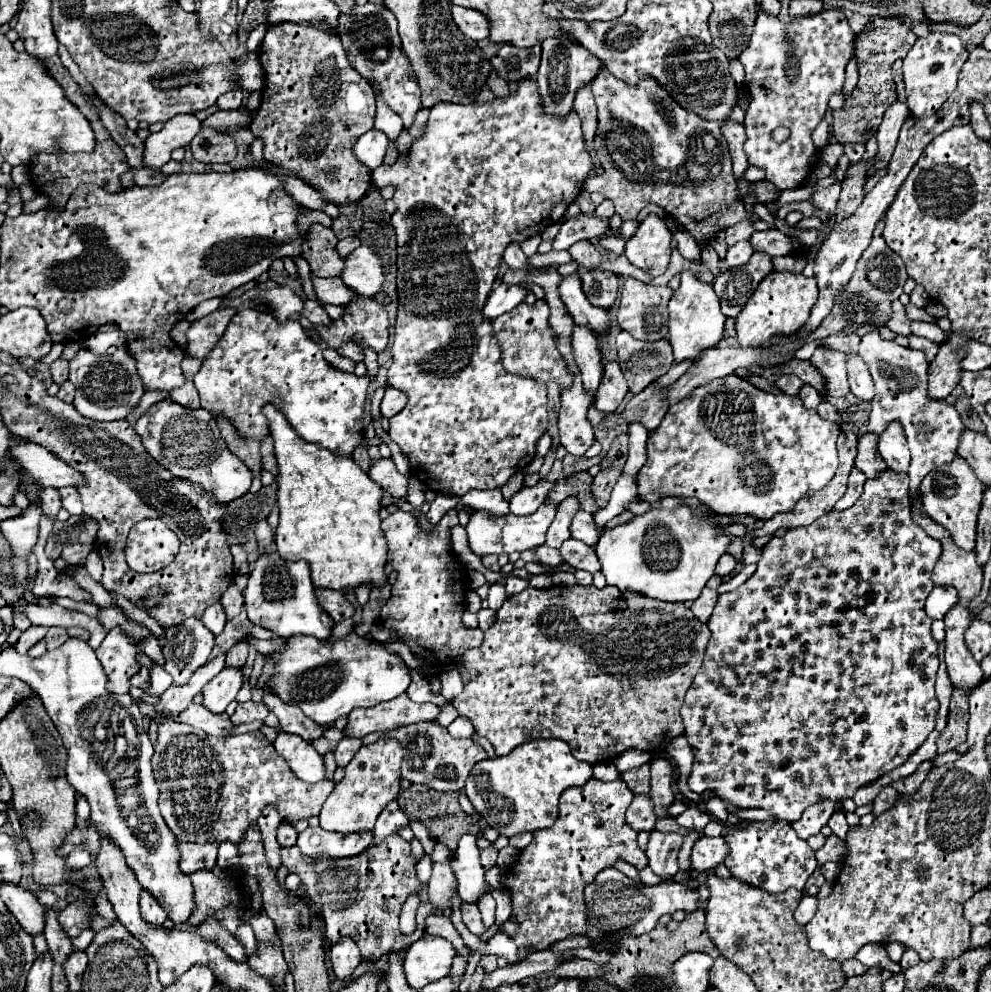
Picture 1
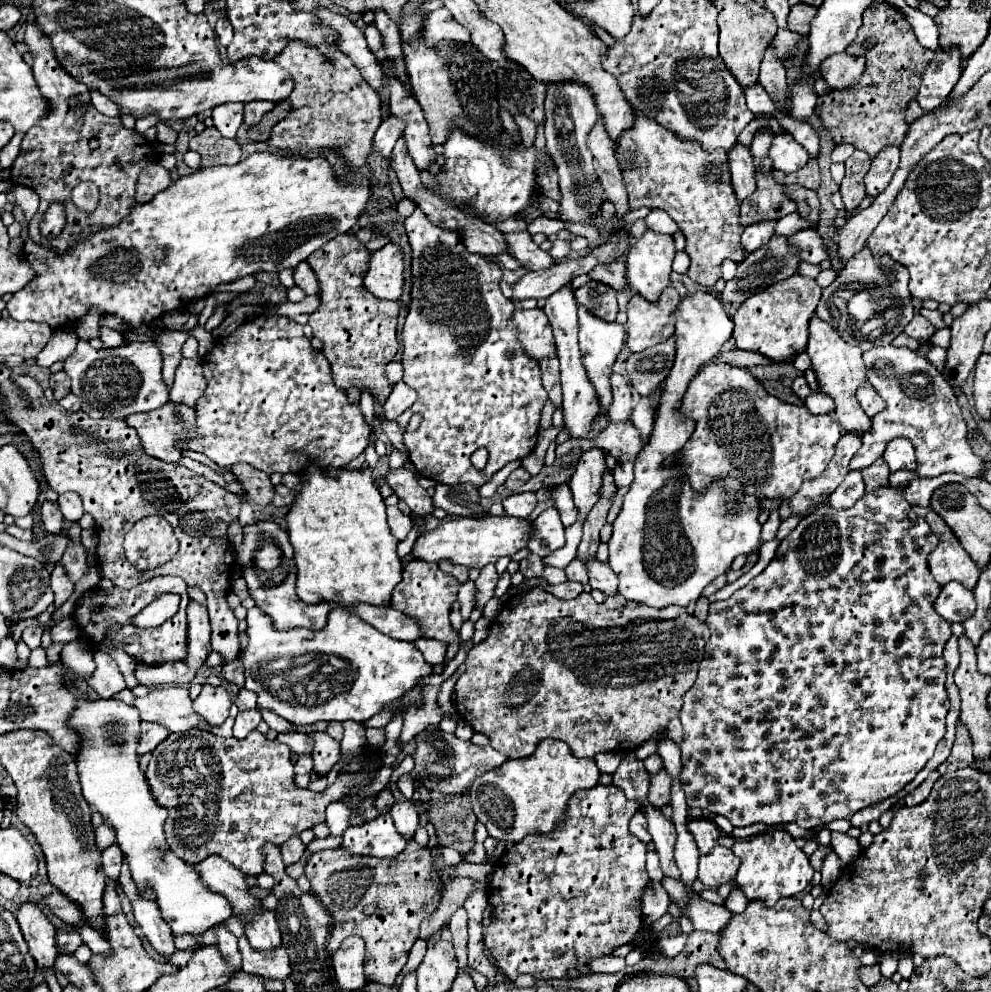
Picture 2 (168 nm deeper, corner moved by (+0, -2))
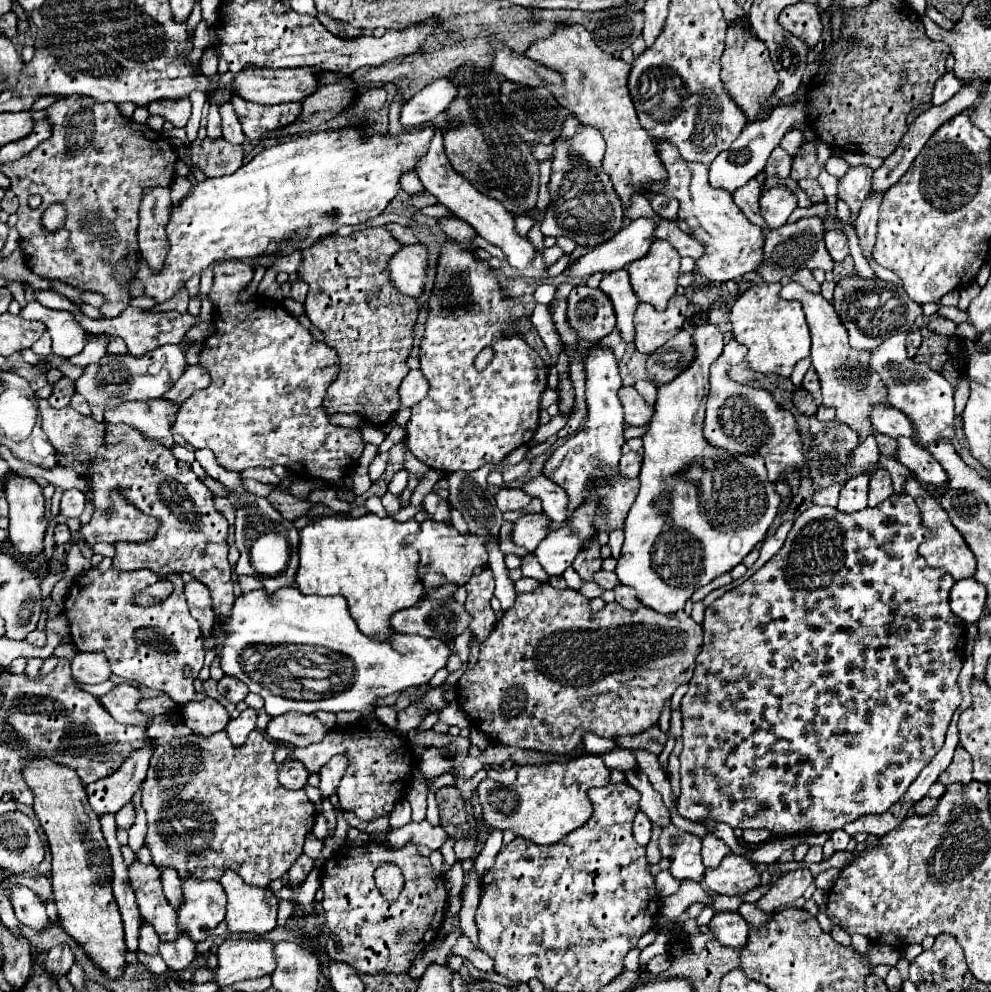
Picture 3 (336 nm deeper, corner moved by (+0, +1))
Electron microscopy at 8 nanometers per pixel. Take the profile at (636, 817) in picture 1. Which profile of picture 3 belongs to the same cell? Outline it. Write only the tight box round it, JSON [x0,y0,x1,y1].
[634,813,652,845]

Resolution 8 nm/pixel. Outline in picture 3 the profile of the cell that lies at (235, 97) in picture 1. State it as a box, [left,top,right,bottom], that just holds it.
[220,101,246,145]

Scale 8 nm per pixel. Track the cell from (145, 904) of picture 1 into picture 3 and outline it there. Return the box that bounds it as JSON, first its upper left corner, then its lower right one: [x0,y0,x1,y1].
[158,937,196,971]

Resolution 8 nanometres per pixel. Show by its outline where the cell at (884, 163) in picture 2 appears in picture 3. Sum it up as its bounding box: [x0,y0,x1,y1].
[854,191,882,257]

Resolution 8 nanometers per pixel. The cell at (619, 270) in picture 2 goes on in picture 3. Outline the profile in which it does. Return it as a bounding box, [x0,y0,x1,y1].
[600,269,638,343]

